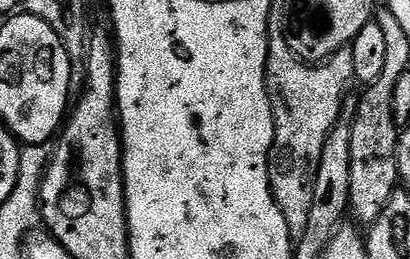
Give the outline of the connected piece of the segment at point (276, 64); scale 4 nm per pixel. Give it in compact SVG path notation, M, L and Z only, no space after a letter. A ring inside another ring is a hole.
M272 18L268 21L268 68L264 72L264 81L268 83L268 95L272 98L272 113L274 114L274 142L272 150L268 153L268 181L272 187L272 197L276 199L276 204L280 208L280 215L286 218L286 226L290 230L293 238L299 238L302 234L306 234L306 222L310 219L310 205L314 199L314 178L318 174L318 162L322 162L322 146L326 144L328 131L335 126L340 119L340 109L344 107L344 97L349 91L348 83L353 83L352 74L352 49L351 47L338 50L335 56L330 57L327 62L305 62L297 58L290 50L290 46L286 46L286 38L284 37L284 25L279 19Z

